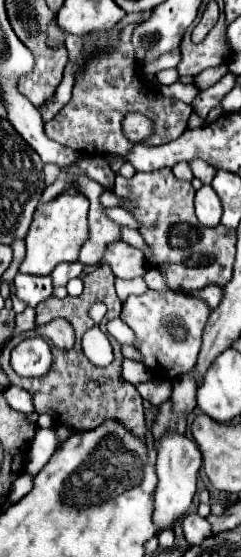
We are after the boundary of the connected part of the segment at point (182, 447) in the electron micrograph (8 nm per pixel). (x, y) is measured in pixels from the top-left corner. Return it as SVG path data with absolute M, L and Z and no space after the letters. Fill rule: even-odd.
M168 433L166 437L162 437L162 443L158 447L158 461L156 461L158 487L156 487L156 501L154 501L154 515L152 515L156 533L174 529L174 525L180 523L180 519L190 509L190 503L196 493L196 479L198 479L200 465L202 465L202 457L194 441L176 433L174 435Z

